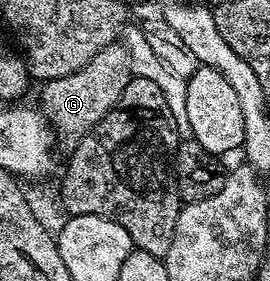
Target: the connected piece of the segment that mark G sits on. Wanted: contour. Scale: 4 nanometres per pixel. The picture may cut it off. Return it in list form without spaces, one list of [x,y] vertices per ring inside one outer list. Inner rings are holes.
[[[115,42],[104,49],[98,51],[94,58],[86,62],[86,66],[82,66],[80,70],[67,74],[64,78],[54,78],[47,81],[43,85],[44,93],[41,94],[40,100],[42,111],[54,133],[55,139],[65,144],[68,150],[75,148],[76,143],[88,133],[98,122],[102,122],[102,118],[106,118],[106,114],[110,114],[110,110],[122,98],[122,94],[126,90],[126,86],[132,81],[132,59],[127,48],[123,43]]]

